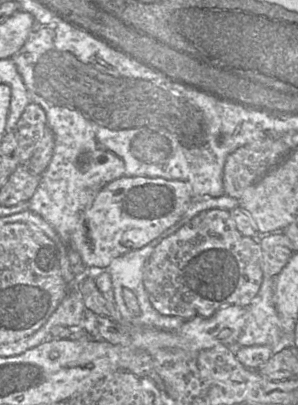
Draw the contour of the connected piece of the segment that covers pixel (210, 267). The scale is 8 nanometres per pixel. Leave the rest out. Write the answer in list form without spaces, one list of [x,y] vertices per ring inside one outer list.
[[[209,209],[200,212],[174,234],[164,239],[154,248],[152,254],[146,261],[143,274],[144,288],[147,292],[151,305],[162,315],[179,316],[185,320],[192,319],[196,316],[211,317],[219,309],[231,305],[247,307],[258,293],[262,280],[263,272],[260,266],[259,240],[242,235],[237,230],[235,222],[231,218],[229,211],[220,209]]]

